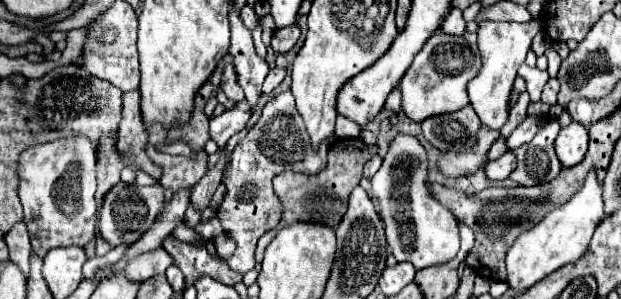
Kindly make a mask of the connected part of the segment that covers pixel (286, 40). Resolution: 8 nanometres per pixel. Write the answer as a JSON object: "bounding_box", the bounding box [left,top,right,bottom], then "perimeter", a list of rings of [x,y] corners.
{"bounding_box":[272,25,300,53],"perimeter":[[[294,25],[294,27],[284,27],[280,31],[274,31],[274,37],[272,37],[272,49],[276,53],[286,53],[290,51],[296,41],[300,37],[300,29]]]}

